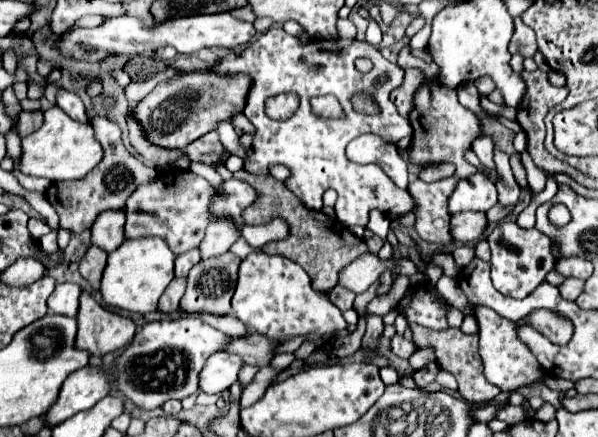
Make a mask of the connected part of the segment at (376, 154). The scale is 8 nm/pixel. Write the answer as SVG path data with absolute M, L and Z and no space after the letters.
M376 135L356 137L346 147L346 155L350 161L356 161L356 163L378 163L400 189L408 189L406 161L402 159L402 155L394 145L384 143L380 137Z

